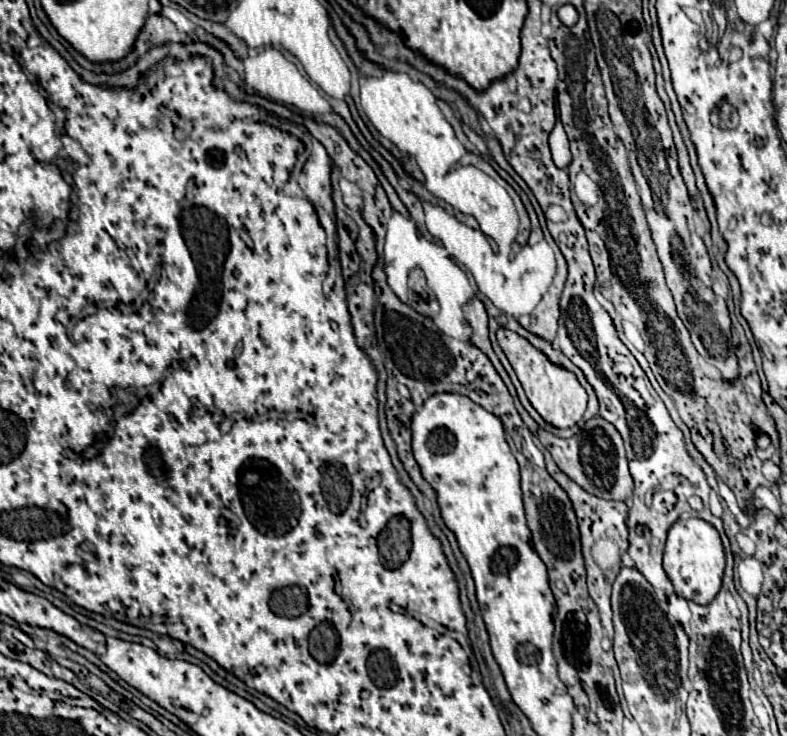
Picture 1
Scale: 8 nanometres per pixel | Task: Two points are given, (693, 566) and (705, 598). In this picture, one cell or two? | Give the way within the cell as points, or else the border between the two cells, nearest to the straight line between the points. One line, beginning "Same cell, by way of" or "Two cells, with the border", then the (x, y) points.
Same cell, by way of (701, 581)

